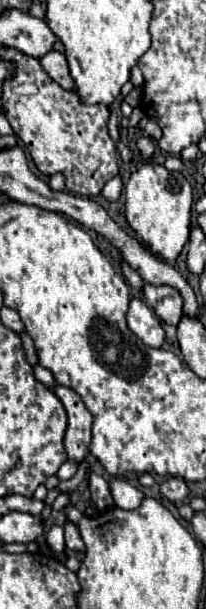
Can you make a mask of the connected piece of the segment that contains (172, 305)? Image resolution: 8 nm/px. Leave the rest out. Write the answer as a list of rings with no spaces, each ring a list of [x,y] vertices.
[[[144,282],[142,284],[142,294],[144,294],[144,300],[146,304],[156,312],[156,316],[166,322],[166,324],[172,324],[176,326],[182,318],[182,294],[174,288],[174,286],[168,286],[168,284],[148,284]]]

